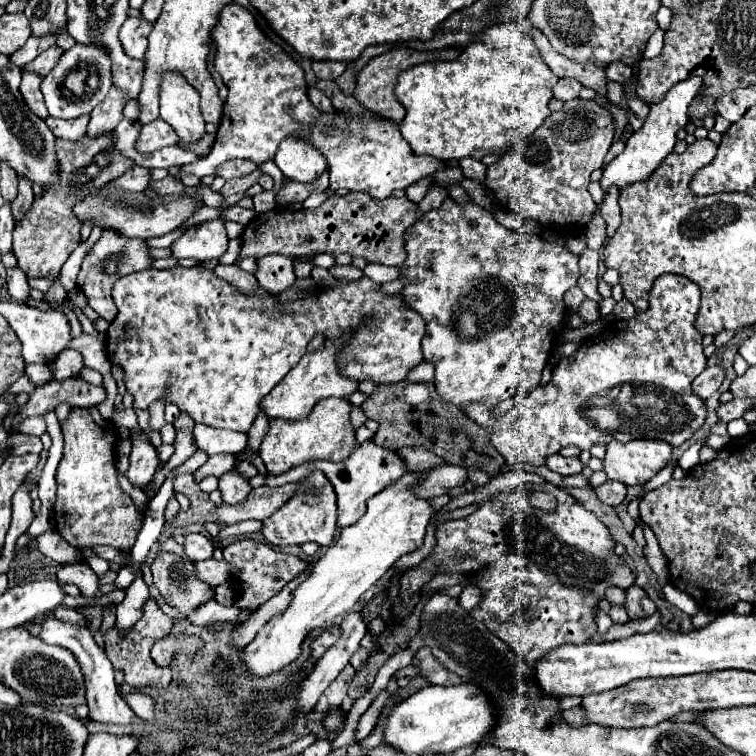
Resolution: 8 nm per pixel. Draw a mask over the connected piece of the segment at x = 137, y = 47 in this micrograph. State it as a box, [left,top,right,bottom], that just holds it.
[119,17,153,59]

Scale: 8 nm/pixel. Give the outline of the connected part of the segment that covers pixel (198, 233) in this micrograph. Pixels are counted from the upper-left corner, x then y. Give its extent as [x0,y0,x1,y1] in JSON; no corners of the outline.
[171,219,227,261]

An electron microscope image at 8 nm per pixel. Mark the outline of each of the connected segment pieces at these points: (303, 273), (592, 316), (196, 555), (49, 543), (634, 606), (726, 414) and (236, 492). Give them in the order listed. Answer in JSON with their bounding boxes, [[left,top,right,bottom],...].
[[293,259,313,279],[577,299,599,323],[183,533,213,563],[37,529,79,565],[625,585,657,621],[717,399,753,423],[219,471,251,505]]

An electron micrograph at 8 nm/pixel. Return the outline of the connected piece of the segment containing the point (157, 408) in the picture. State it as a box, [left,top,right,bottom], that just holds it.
[149,399,167,429]

